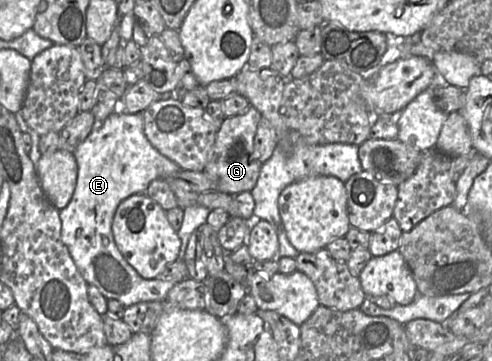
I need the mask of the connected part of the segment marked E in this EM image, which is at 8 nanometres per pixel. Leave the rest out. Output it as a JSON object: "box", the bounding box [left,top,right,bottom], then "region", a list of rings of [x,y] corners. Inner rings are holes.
{"box":[59,110,182,308],"region":[[[116,110],[103,123],[95,121],[92,131],[73,151],[73,155],[78,167],[76,187],[69,204],[59,211],[59,216],[62,242],[79,273],[87,284],[96,286],[107,300],[118,300],[125,308],[140,302],[165,302],[169,291],[178,282],[142,278],[117,248],[112,233],[112,222],[116,209],[123,200],[135,194],[146,194],[151,181],[164,179],[182,169],[160,154],[149,142],[144,133],[142,115],[129,114],[123,110]]]}

